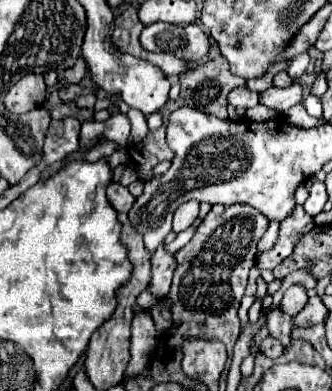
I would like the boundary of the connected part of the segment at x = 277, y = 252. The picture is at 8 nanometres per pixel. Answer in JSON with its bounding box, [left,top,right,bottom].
[257,206,315,272]

